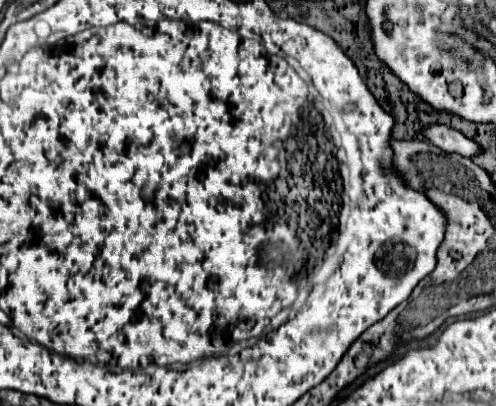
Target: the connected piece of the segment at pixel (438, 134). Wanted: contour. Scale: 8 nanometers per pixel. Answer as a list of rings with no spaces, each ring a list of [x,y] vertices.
[[[444,124],[424,126],[422,136],[444,152],[456,152],[456,154],[468,156],[468,158],[480,154],[480,146],[476,142],[464,138],[464,134],[460,134],[458,130],[454,130],[450,126],[444,126]]]

